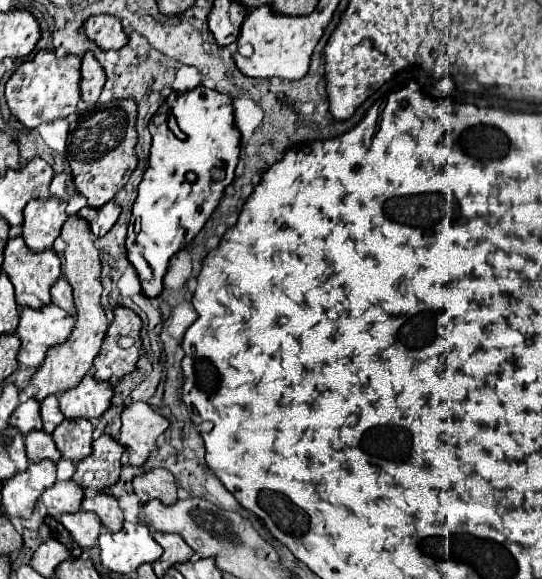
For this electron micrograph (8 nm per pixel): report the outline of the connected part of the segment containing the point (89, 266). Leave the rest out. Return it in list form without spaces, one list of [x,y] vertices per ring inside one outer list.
[[[68,215],[60,237],[66,243],[64,277],[74,289],[74,303],[76,303],[78,313],[76,313],[76,327],[68,339],[68,343],[50,349],[44,359],[44,365],[32,377],[32,385],[38,389],[32,395],[32,399],[38,403],[42,403],[42,399],[46,399],[46,395],[62,397],[62,393],[66,393],[70,387],[76,387],[82,381],[82,377],[92,369],[92,361],[98,355],[102,339],[108,329],[108,319],[100,305],[100,295],[102,295],[100,259],[98,259],[98,249],[94,247],[94,241],[92,241],[94,235],[90,231],[90,225],[78,215]]]

